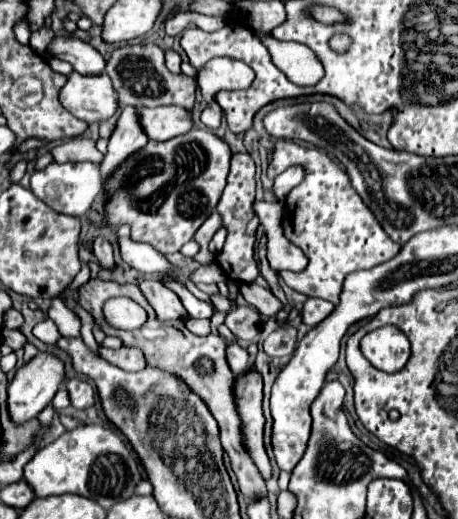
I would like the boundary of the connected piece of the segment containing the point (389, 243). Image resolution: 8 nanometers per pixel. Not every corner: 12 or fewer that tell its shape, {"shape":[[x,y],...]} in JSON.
{"shape":[[279,142],[295,164],[285,236],[307,254],[289,288],[337,304],[343,278],[391,260],[383,232],[325,150]]}

